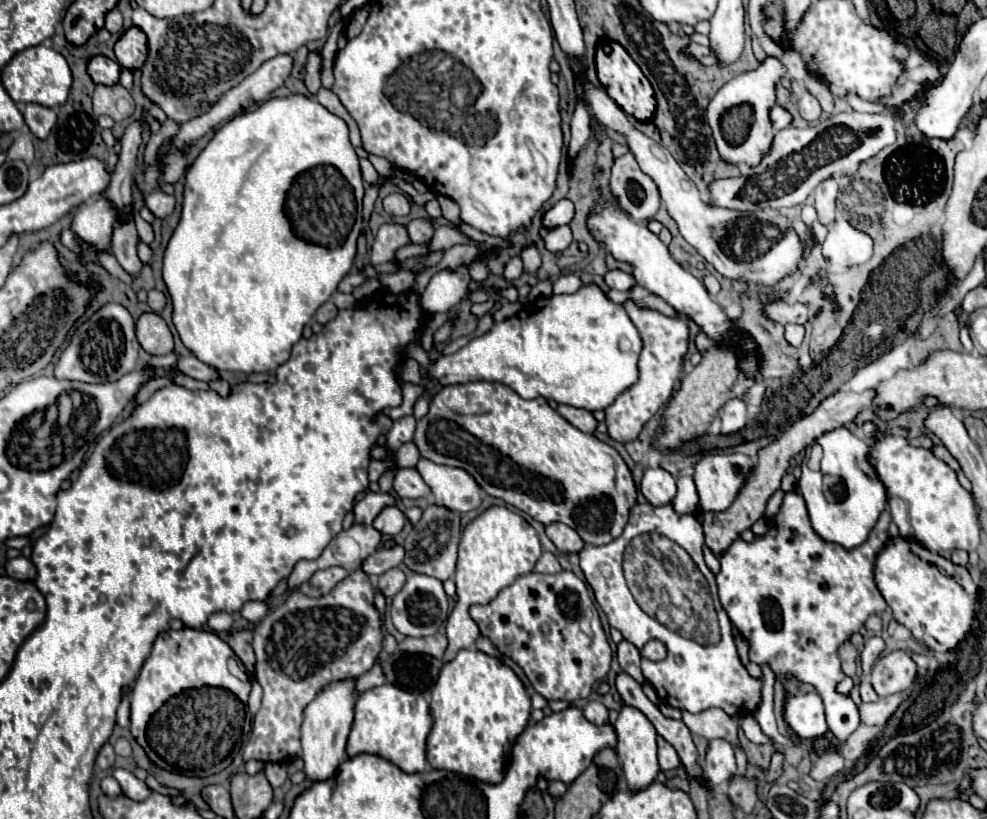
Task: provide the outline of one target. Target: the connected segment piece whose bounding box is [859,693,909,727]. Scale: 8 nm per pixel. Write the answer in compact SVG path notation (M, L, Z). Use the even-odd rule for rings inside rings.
M897 693L885 699L879 699L877 703L861 703L861 723L865 725L877 725L885 727L887 721L893 717L893 713L899 709L899 705L909 697L909 693Z

